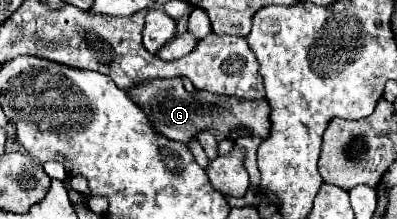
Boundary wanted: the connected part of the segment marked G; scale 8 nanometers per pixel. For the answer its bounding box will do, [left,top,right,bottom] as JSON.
[127,78,269,144]

